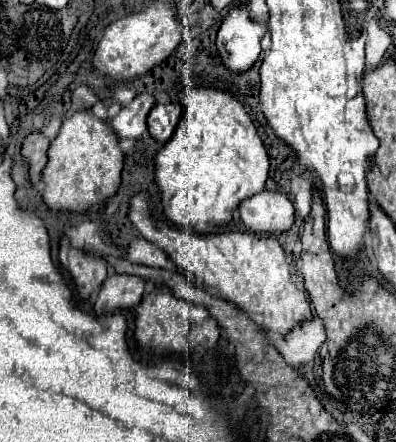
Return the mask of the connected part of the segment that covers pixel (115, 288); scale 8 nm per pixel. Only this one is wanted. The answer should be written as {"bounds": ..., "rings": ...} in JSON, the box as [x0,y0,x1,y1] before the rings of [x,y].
{"bounds":[94,275,144,315],"rings":[[[110,275],[102,291],[98,293],[98,299],[94,303],[96,315],[110,315],[116,311],[128,311],[140,303],[140,297],[144,293],[144,279],[132,277],[132,275]]]}

